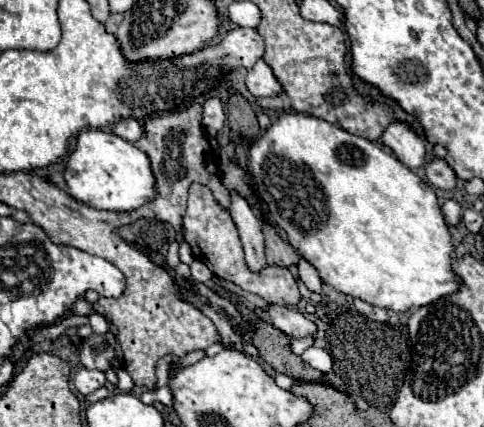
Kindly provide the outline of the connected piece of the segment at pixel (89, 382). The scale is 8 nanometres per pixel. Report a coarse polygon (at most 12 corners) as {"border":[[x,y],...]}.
{"border":[[78,369],[74,385],[88,395],[106,383],[106,375],[94,369]]}

